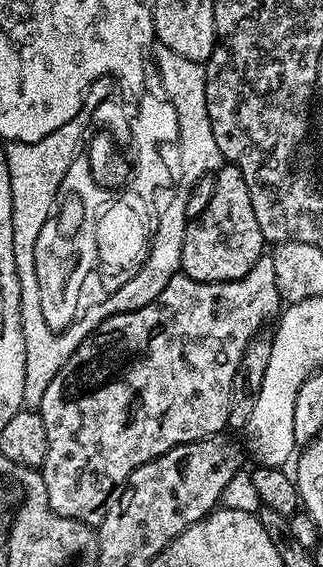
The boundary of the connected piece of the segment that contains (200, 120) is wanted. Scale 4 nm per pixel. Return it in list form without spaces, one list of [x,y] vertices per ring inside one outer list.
[[[159,42],[153,43],[150,56],[160,72],[165,94],[177,111],[180,131],[178,144],[188,148],[188,152],[184,152],[184,156],[188,156],[188,160],[184,160],[184,168],[192,168],[192,172],[201,172],[203,176],[219,172],[225,159],[218,150],[218,142],[214,142],[214,126],[210,126],[210,114],[206,110],[204,64],[190,62],[190,58],[182,58],[182,54],[174,54],[170,46]]]

